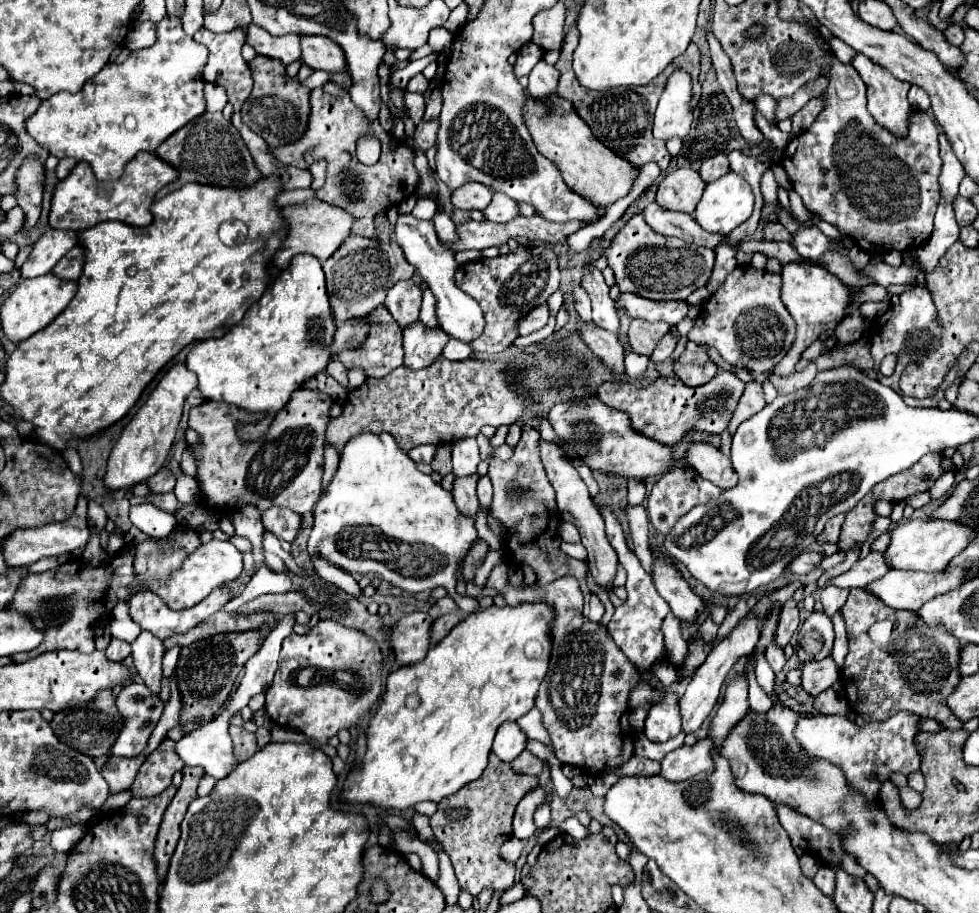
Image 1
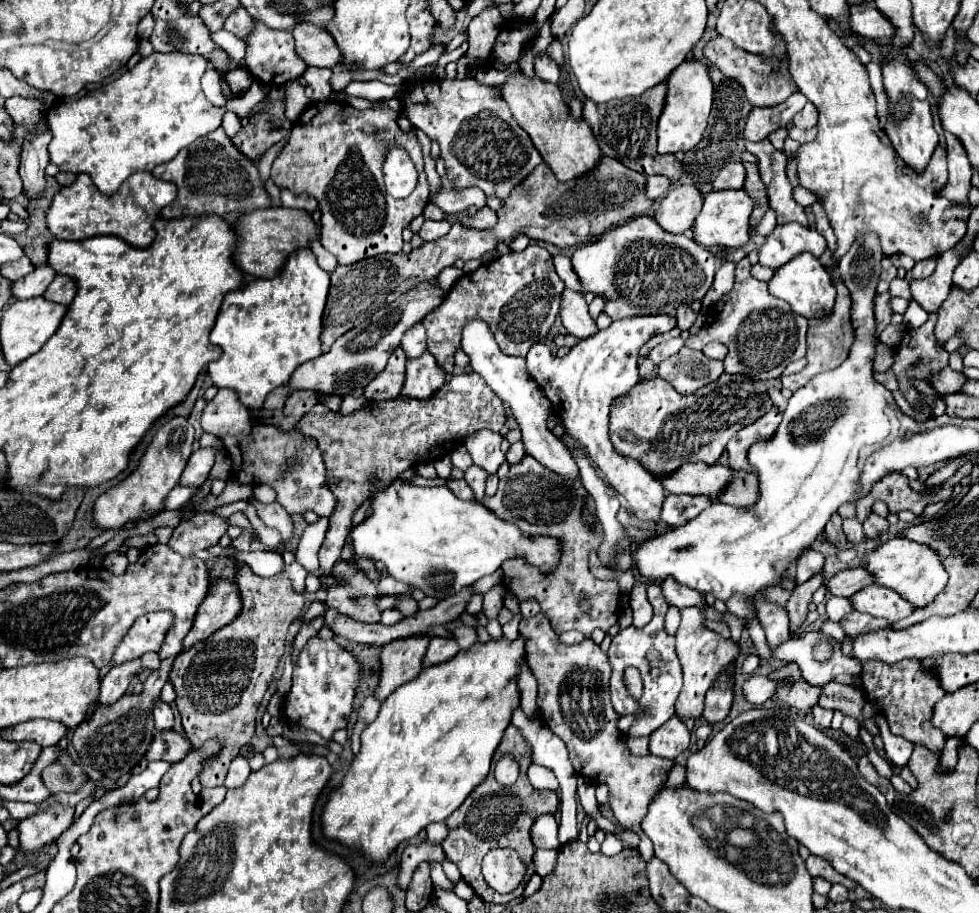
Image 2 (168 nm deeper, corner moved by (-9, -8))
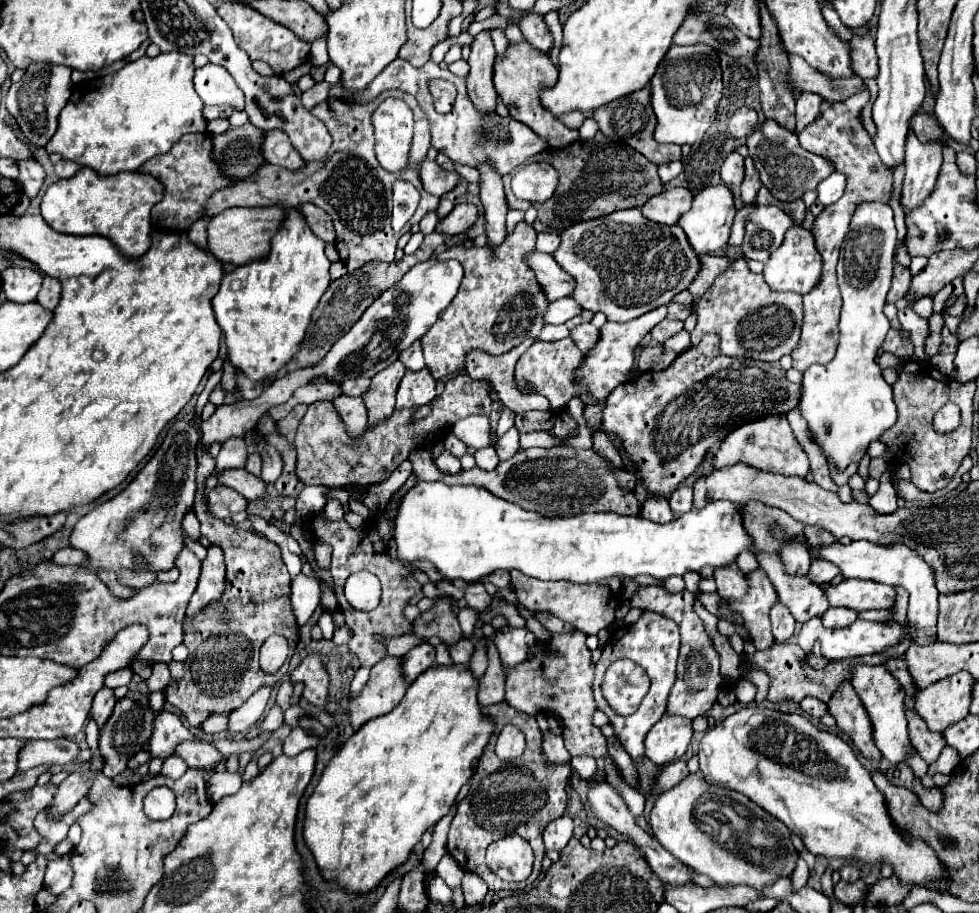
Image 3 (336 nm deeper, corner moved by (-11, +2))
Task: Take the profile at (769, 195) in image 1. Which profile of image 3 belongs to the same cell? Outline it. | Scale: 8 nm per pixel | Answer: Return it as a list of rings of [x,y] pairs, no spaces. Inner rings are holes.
[[[747,205],[747,207],[743,207],[737,215],[735,215],[735,221],[733,221],[733,227],[731,227],[731,237],[729,237],[729,243],[727,245],[731,245],[731,247],[737,247],[737,245],[741,245],[741,241],[743,241],[743,233],[745,233],[745,217],[749,215],[753,211],[753,205]]]

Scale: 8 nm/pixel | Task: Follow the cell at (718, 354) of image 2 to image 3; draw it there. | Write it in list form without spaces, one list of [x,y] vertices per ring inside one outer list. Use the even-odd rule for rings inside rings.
[[[705,334],[698,345],[679,353],[673,365],[669,365],[665,371],[645,371],[639,377],[621,383],[621,387],[615,387],[607,397],[603,427],[607,433],[617,433],[623,439],[625,451],[643,475],[649,495],[665,499],[671,497],[677,485],[705,459],[707,449],[723,441],[725,435],[735,427],[765,415],[785,415],[787,411],[799,407],[801,385],[787,381],[779,363],[721,355],[719,342],[717,334]]]

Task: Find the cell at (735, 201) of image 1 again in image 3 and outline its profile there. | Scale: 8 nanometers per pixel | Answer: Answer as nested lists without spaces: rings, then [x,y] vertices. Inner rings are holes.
[[[709,185],[693,197],[691,209],[681,215],[677,225],[685,231],[691,249],[697,255],[705,255],[705,253],[717,253],[719,249],[727,247],[733,217],[735,217],[735,205],[731,191],[725,185]]]

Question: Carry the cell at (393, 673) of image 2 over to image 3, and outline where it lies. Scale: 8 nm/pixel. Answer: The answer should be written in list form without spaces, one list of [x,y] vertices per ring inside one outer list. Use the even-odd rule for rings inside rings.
[[[389,657],[371,669],[367,685],[357,697],[349,699],[347,713],[353,731],[365,725],[369,719],[387,715],[405,695],[407,683],[401,673],[401,659]]]

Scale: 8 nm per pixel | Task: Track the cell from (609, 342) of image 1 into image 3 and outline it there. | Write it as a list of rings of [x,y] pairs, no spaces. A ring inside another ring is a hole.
[[[533,251],[525,255],[525,261],[529,269],[533,269],[537,283],[549,301],[571,295],[571,287],[575,285],[575,281],[565,271],[561,271],[561,267],[555,263],[551,255]]]

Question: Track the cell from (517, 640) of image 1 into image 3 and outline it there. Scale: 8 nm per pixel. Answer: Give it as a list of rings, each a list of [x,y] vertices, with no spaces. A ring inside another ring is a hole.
[[[433,665],[429,667],[425,673],[421,673],[407,689],[405,697],[401,699],[401,703],[391,711],[387,713],[385,717],[379,717],[379,719],[371,719],[369,723],[365,723],[345,745],[339,753],[335,753],[335,757],[327,763],[313,795],[309,797],[307,801],[307,811],[305,811],[305,823],[303,823],[303,839],[307,843],[307,847],[311,849],[313,857],[315,857],[315,863],[319,867],[319,873],[325,881],[331,881],[331,883],[337,883],[337,887],[341,887],[343,891],[349,891],[349,893],[355,893],[355,895],[363,895],[363,893],[371,893],[379,887],[379,883],[393,871],[397,869],[399,865],[403,865],[413,847],[421,841],[421,835],[431,827],[435,825],[443,815],[447,815],[449,807],[451,807],[451,801],[455,801],[459,789],[469,781],[471,777],[471,763],[473,759],[481,757],[483,755],[483,747],[487,745],[491,733],[493,733],[493,721],[485,715],[481,715],[481,707],[477,703],[477,689],[479,689],[479,681],[473,679],[469,667],[463,667],[463,665],[451,665],[451,667],[445,667],[445,665]]]

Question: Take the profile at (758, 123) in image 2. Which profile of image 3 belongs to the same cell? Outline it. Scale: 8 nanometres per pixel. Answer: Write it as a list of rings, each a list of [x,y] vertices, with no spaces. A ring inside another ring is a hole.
[[[741,107],[735,111],[735,115],[729,119],[729,125],[727,125],[727,131],[731,137],[747,137],[753,127],[757,125],[757,113],[749,107]]]

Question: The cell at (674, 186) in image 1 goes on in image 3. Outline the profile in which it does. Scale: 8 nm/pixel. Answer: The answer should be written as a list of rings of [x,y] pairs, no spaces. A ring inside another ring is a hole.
[[[685,187],[667,189],[659,195],[653,195],[641,209],[641,213],[655,223],[663,225],[675,225],[679,217],[691,207],[693,195]]]

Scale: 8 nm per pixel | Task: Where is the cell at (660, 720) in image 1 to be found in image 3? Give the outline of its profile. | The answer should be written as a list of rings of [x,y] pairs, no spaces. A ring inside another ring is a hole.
[[[663,715],[663,719],[659,719],[659,723],[655,723],[647,733],[645,755],[655,765],[673,763],[681,759],[683,753],[687,751],[691,735],[693,735],[693,729],[689,719]]]

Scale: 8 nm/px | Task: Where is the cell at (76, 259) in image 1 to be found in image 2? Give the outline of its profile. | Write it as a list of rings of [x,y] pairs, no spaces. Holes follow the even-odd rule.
[[[57,275],[53,279],[53,283],[47,287],[47,291],[43,293],[45,299],[55,301],[55,303],[63,303],[63,305],[71,305],[75,295],[77,295],[77,283],[69,275]]]

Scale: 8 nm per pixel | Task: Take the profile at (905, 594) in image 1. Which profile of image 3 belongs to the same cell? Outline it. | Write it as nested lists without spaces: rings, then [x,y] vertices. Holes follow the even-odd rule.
[[[843,579],[837,585],[829,585],[825,595],[829,607],[847,607],[857,613],[865,609],[891,609],[895,603],[895,589],[891,585],[863,579]]]

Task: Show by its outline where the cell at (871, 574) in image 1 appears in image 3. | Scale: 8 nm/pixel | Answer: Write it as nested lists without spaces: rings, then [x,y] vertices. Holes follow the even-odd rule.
[[[815,559],[815,561],[811,561],[811,567],[809,567],[809,571],[807,571],[809,581],[815,583],[815,585],[831,583],[835,575],[839,575],[839,569],[837,569],[837,567],[831,567],[831,563],[827,563],[825,559]]]

